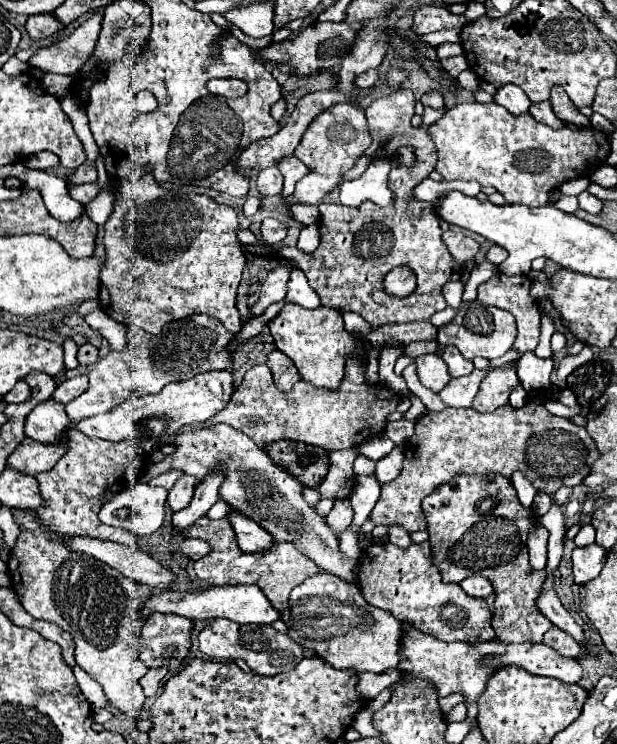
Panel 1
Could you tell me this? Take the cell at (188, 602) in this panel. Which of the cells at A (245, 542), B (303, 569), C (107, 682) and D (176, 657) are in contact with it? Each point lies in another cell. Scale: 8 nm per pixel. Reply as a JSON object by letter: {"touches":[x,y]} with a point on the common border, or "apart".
{"A":"apart","B":{"touches":[251,584]},"C":{"touches":[144,606]},"D":{"touches":[170,613]}}

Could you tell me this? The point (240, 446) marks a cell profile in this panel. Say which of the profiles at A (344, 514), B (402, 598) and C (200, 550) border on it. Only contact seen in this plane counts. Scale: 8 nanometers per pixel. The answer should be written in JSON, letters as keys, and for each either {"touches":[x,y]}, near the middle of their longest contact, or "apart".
{"A":{"touches":[329,528]},"B":{"touches":[358,570]},"C":"apart"}

